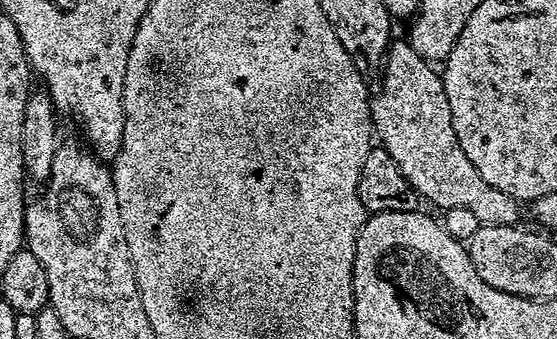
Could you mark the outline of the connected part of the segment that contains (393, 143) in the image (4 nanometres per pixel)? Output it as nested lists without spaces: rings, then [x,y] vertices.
[[[396,40],[389,45],[383,59],[384,79],[380,91],[370,98],[372,128],[379,145],[398,164],[398,172],[406,176],[421,199],[424,198],[440,212],[450,208],[466,208],[474,212],[485,226],[514,226],[521,221],[521,203],[506,192],[486,184],[470,164],[462,144],[458,144],[458,132],[454,132],[454,120],[450,116],[450,100],[446,100],[446,88],[441,71],[426,61],[406,40]]]

